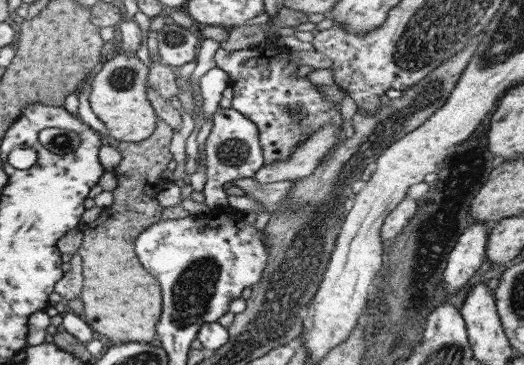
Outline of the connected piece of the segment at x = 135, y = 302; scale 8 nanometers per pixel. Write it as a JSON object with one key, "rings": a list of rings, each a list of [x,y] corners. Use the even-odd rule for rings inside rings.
{"rings":[[[156,120],[149,138],[118,144],[121,160],[110,171],[117,180],[117,187],[111,191],[112,204],[103,208],[92,222],[79,226],[83,234],[77,248],[83,277],[79,294],[83,320],[91,330],[96,330],[114,345],[128,341],[157,342],[155,326],[161,311],[160,287],[158,281],[139,264],[133,246],[139,232],[161,218],[163,208],[156,202],[156,195],[166,184],[160,174],[172,161],[169,152],[174,136],[172,131],[164,121]]]}

